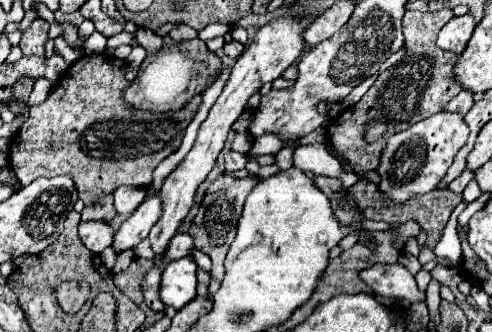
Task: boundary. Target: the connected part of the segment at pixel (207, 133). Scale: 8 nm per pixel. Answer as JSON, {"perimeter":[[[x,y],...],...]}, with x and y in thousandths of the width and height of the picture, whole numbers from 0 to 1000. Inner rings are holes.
{"perimeter":[[[561,57],[545,75],[537,75],[516,123],[500,142],[500,154],[488,166],[488,178],[480,184],[480,196],[472,202],[472,226],[455,262],[455,274],[447,280],[443,304],[431,316],[419,364],[407,377],[402,389],[402,413],[394,425],[394,443],[386,449],[386,461],[374,473],[374,485],[337,533],[329,569],[325,569],[325,599],[329,599],[329,648],[321,660],[321,672],[309,684],[301,720],[309,726],[309,750],[317,756],[317,786],[329,786],[329,768],[346,732],[346,720],[358,708],[358,690],[366,678],[366,666],[382,648],[390,611],[394,611],[394,581],[402,569],[402,557],[423,533],[423,521],[431,515],[443,461],[455,443],[459,407],[467,401],[472,370],[496,340],[500,304],[512,292],[512,280],[520,280],[537,250],[553,250],[557,238],[565,238],[573,226],[577,208],[585,208],[622,148],[614,99],[618,87],[634,69],[634,57]]]}

